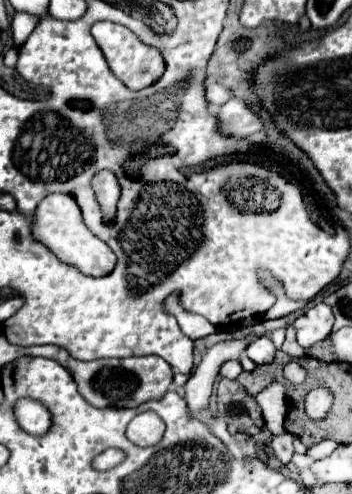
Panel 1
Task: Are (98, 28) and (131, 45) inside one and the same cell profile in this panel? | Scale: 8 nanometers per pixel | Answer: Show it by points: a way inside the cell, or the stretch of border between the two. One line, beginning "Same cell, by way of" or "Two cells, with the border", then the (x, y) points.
Same cell, by way of (125, 44)

